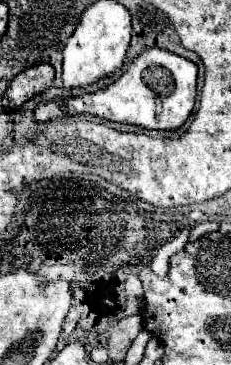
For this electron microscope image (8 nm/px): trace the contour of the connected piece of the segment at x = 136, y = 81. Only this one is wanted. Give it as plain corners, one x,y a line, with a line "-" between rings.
161,48
145,50
127,70
115,80
105,92
83,94
75,102
53,100
39,104
35,110
37,122
57,120
65,114
93,114
109,122
133,124
145,130
177,130
181,128
189,114
193,112
197,96
197,66
177,54
171,54

